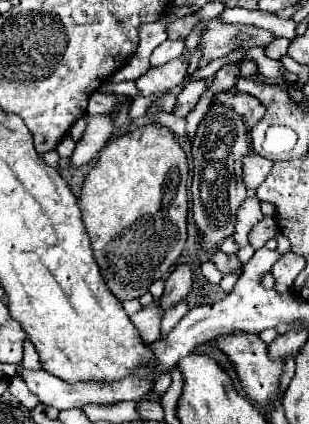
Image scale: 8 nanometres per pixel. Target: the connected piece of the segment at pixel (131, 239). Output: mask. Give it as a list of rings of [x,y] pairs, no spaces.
[[[151,123],[109,141],[85,177],[79,195],[85,231],[91,237],[101,275],[119,301],[139,299],[153,281],[165,277],[179,257],[187,239],[187,175],[187,157],[173,131],[165,125]]]

